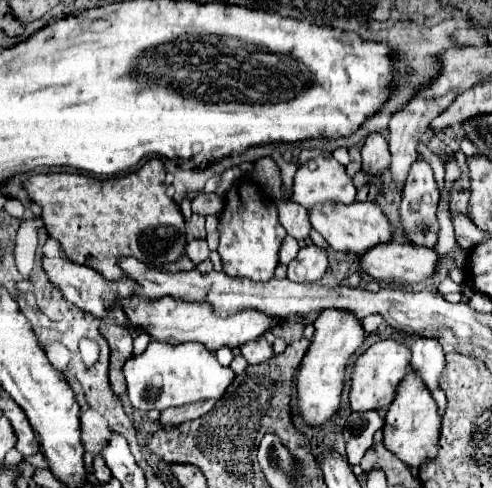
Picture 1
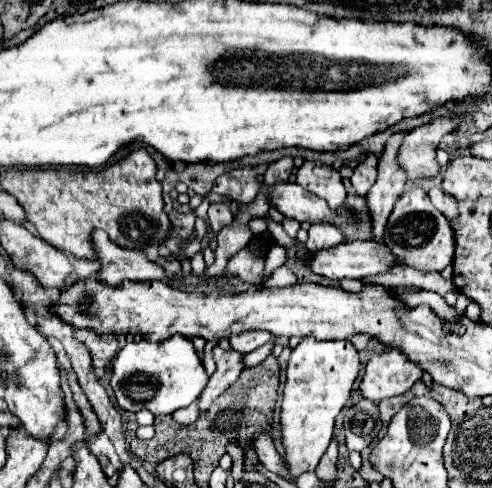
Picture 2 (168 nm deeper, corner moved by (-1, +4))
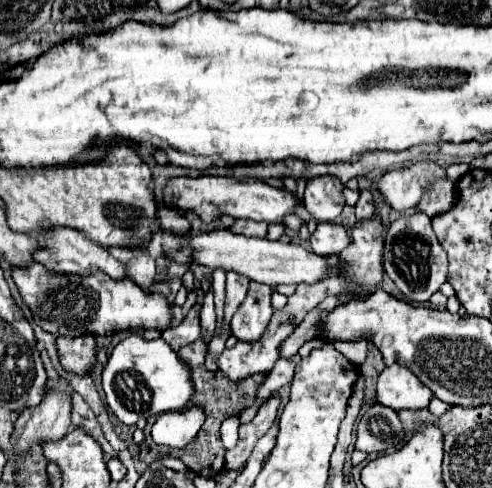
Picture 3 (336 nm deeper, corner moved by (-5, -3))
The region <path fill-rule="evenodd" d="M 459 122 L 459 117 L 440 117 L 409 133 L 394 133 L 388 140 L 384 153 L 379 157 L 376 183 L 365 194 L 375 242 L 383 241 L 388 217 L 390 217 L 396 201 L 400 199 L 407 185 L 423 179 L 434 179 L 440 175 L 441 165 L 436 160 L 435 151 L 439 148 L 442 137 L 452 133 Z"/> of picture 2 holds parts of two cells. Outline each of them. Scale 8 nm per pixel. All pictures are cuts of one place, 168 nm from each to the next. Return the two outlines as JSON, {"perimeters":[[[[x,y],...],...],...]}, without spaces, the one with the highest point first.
{"perimeters":[[[[440,117],[406,133],[400,143],[396,163],[406,173],[408,184],[440,175],[441,165],[436,160],[435,151],[442,137],[452,133],[459,122],[459,117]]],[[[397,132],[388,140],[384,153],[379,157],[376,183],[365,194],[375,242],[383,241],[388,217],[408,185],[406,173],[396,163],[404,136],[406,133]]]]}

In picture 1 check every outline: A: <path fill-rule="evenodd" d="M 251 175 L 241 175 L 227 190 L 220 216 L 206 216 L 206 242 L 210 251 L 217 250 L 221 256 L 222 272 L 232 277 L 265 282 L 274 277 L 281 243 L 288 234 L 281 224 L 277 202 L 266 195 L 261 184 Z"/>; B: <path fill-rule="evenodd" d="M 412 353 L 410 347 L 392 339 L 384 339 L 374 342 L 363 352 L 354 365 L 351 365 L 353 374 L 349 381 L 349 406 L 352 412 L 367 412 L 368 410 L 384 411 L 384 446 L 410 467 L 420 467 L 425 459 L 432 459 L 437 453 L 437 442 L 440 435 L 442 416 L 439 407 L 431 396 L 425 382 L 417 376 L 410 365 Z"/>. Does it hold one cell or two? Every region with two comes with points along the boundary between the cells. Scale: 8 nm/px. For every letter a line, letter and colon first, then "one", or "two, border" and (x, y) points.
A: two, border (218, 217), (218, 234), (218, 250)
B: two, border (409, 364), (403, 378), (396, 385), (395, 395), (383, 410)

